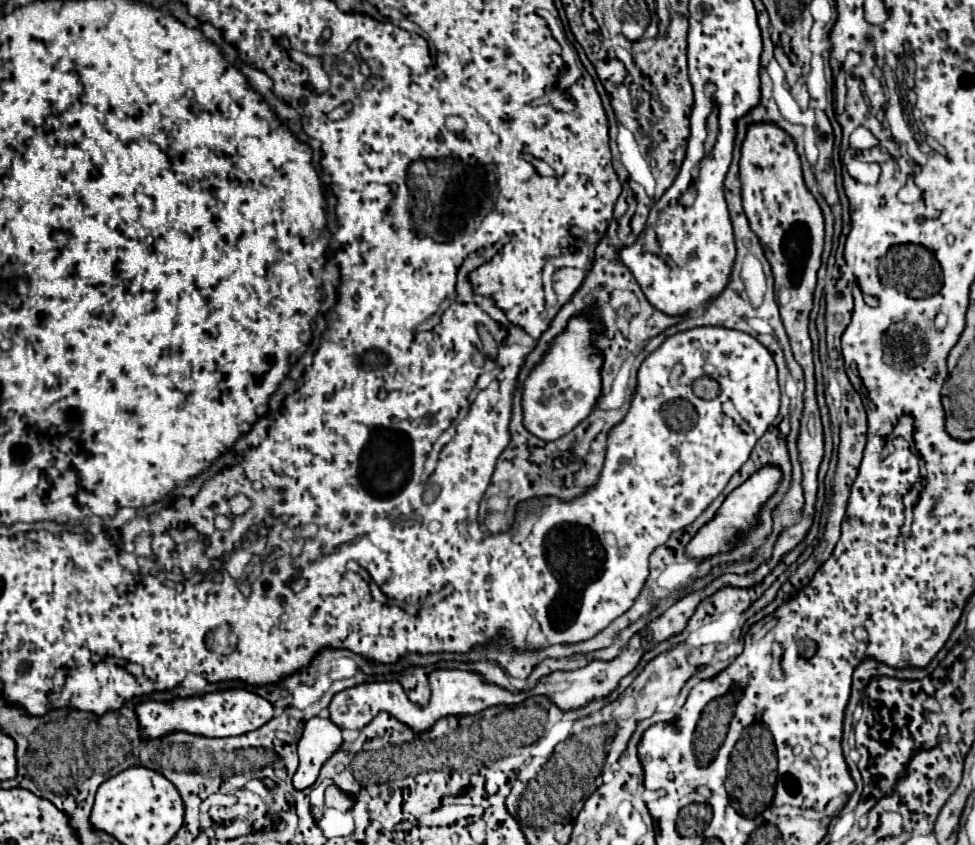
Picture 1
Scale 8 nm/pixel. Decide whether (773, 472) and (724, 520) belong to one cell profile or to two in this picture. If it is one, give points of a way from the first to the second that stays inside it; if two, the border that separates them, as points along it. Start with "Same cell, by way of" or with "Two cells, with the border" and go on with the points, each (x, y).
Same cell, by way of (749, 497)

